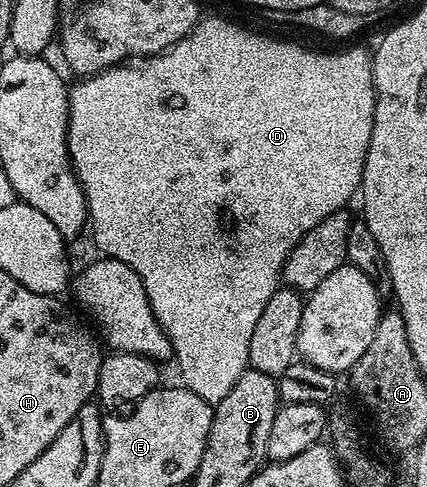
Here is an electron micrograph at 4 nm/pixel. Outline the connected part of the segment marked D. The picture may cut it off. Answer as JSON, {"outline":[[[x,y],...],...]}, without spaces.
{"outline":[[[219,16],[200,19],[195,29],[158,56],[124,62],[114,68],[106,68],[98,76],[88,76],[70,89],[71,105],[67,119],[67,149],[71,155],[71,167],[83,187],[87,199],[89,232],[95,235],[95,244],[104,257],[125,262],[143,279],[145,294],[155,317],[167,337],[171,339],[174,363],[179,363],[183,375],[182,387],[216,405],[237,386],[237,378],[249,365],[249,338],[265,302],[281,284],[283,263],[297,246],[297,242],[317,222],[329,218],[329,214],[344,211],[351,195],[360,191],[363,167],[369,150],[369,138],[375,125],[375,79],[371,73],[372,57],[363,48],[347,48],[344,52],[314,52],[287,40],[274,40],[259,32],[250,32],[231,20]]]}

